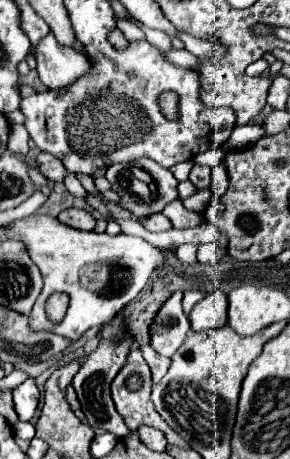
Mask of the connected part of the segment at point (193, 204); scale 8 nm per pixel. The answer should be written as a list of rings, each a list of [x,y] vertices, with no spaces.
[[[210,188],[205,190],[197,189],[196,193],[182,201],[183,205],[191,211],[201,212],[206,207],[212,196]]]

